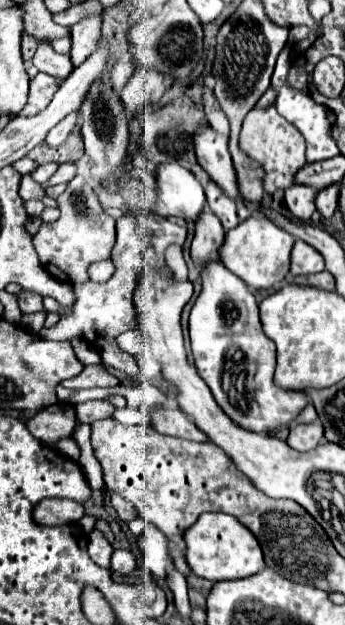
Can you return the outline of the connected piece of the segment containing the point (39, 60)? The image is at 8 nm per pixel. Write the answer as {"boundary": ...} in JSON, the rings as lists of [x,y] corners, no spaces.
{"boundary":[[[37,44],[37,52],[33,56],[33,66],[39,68],[39,72],[47,72],[57,78],[67,78],[73,72],[73,64],[67,54],[57,54],[51,44]]]}

